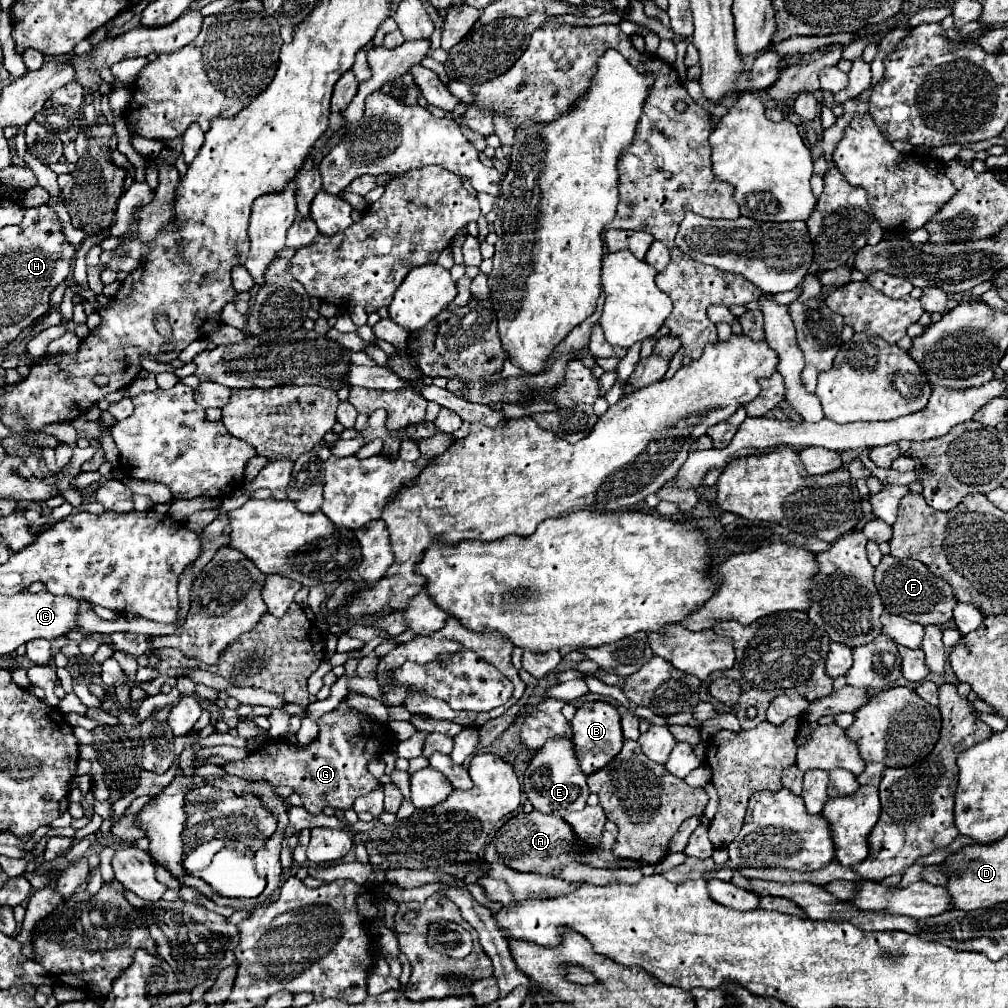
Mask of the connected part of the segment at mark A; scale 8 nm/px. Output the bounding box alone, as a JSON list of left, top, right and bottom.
[485,811,621,877]

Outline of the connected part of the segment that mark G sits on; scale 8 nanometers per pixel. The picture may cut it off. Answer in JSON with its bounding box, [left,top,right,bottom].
[223,701,395,815]

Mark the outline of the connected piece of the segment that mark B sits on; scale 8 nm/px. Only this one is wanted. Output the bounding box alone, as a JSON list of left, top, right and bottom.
[573,701,623,775]

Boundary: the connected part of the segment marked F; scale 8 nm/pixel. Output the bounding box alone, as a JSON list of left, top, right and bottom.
[875,555,957,625]

